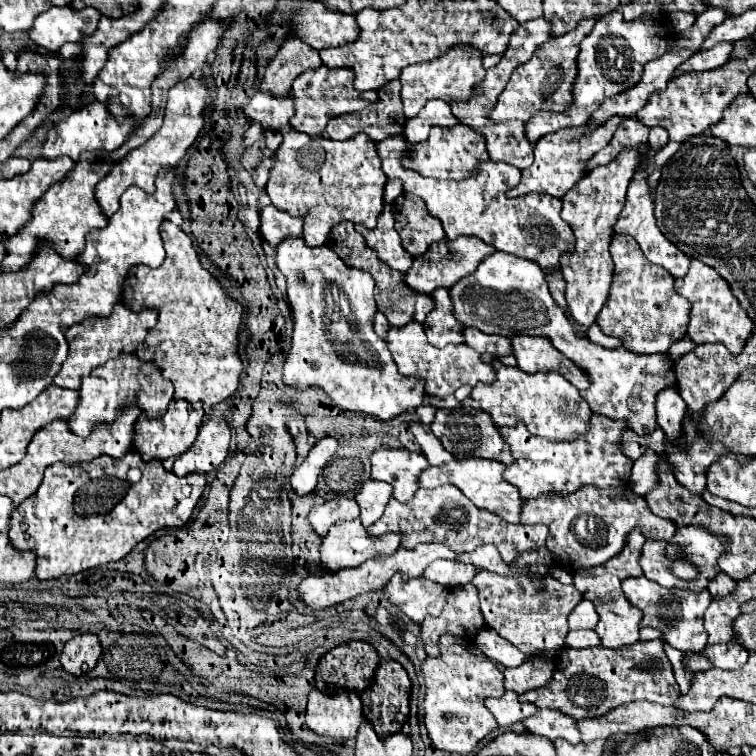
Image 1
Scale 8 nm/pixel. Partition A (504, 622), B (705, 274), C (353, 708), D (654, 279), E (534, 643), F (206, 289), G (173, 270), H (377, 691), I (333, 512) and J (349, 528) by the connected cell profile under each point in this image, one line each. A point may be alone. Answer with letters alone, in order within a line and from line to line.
A E
B
C
D
F G
H
I
J

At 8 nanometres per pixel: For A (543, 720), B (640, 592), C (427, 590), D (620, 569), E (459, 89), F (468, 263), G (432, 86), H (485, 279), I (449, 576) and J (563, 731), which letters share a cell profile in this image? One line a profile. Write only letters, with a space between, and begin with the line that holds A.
A J
B
C
D
E G
F
H
I

